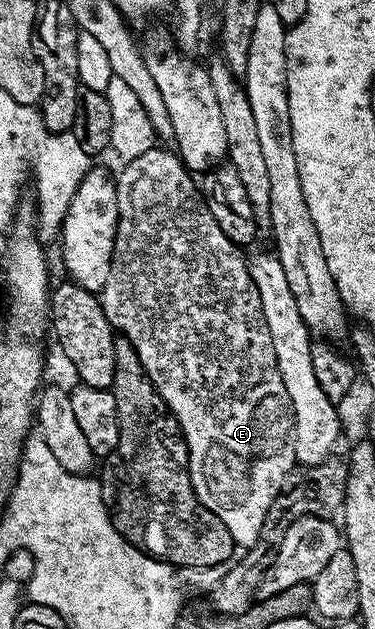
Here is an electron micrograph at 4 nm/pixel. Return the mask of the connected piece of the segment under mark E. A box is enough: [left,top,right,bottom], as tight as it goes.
[101,146,295,547]

